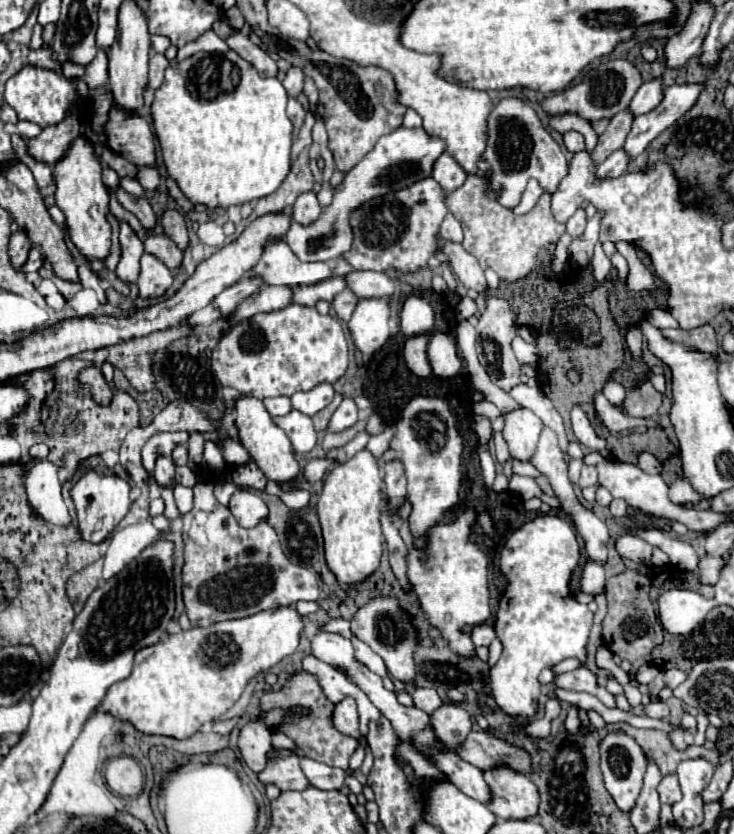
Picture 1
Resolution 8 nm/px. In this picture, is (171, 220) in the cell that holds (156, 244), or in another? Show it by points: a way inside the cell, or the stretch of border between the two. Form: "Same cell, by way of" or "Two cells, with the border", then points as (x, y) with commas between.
Two cells, with the border (164, 234), (166, 234), (166, 237), (169, 237), (172, 241), (174, 241), (174, 243), (178, 246), (178, 249), (181, 249), (183, 252)

